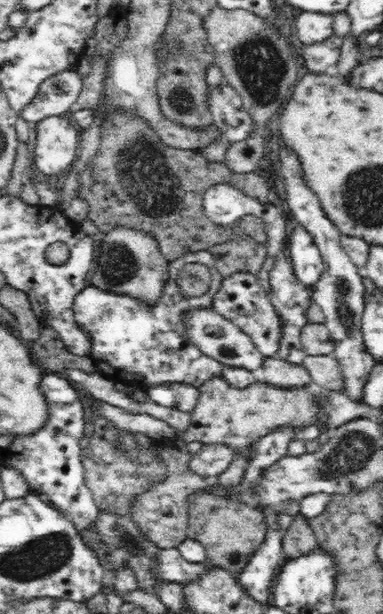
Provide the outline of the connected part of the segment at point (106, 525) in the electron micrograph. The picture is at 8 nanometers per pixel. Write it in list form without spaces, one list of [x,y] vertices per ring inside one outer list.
[[[102,508],[98,510],[92,522],[88,522],[82,528],[76,526],[76,530],[83,539],[86,549],[96,555],[98,563],[104,569],[115,572],[116,576],[122,568],[128,568],[136,578],[136,584],[138,584],[136,589],[152,596],[159,596],[161,586],[167,584],[157,572],[162,549],[144,535],[131,515],[122,515],[119,512],[110,512],[107,508]]]

